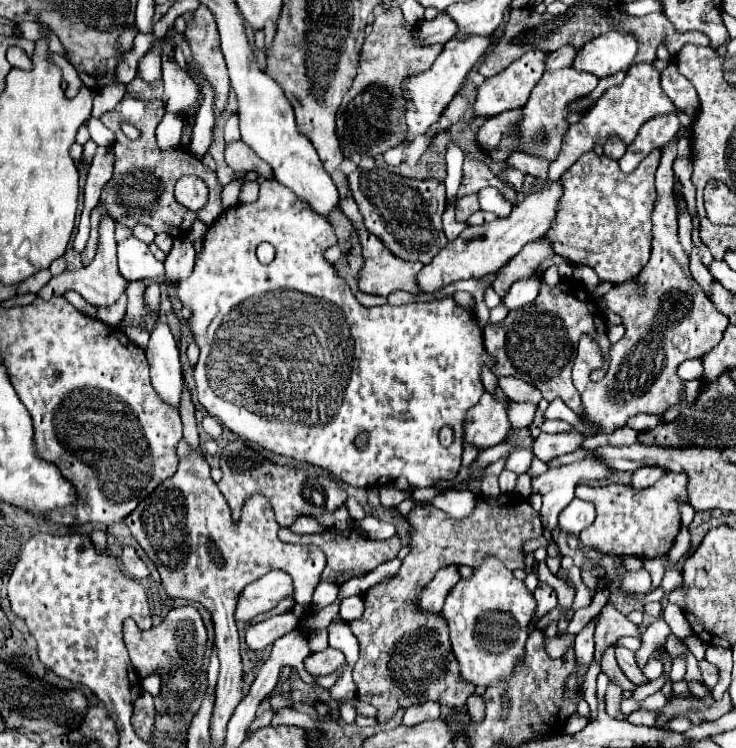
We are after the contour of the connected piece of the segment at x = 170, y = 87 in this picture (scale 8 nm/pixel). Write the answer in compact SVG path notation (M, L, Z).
M164 37L162 49L162 79L164 79L164 107L168 113L184 115L188 107L192 107L200 93L194 81L188 77L182 67L172 61L174 59L174 43L170 37Z

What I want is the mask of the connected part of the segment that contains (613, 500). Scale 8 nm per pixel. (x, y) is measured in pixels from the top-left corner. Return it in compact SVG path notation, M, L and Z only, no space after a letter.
M667 472L652 487L632 491L624 485L590 487L578 485L574 495L596 507L596 521L580 533L580 541L604 555L636 555L642 559L666 555L680 531L680 505L688 503L686 473Z

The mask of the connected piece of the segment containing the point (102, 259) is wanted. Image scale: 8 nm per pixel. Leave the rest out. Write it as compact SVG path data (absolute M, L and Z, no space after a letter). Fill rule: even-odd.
M102 215L100 219L100 229L98 229L98 251L96 257L92 259L90 265L82 267L80 271L64 271L58 277L52 277L50 281L37 293L37 296L44 300L50 300L53 296L62 296L66 291L72 290L80 293L90 305L102 307L102 305L112 305L124 291L128 281L120 275L118 263L116 263L116 239L114 239L114 225L116 221L110 215Z

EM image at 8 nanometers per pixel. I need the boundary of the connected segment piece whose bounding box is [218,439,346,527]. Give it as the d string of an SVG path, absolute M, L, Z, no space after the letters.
M228 439L228 445L224 445L224 449L220 451L220 469L224 477L220 479L218 487L232 509L234 521L240 518L242 501L252 493L262 493L264 497L268 497L280 527L288 527L302 513L332 513L346 501L346 491L336 481L326 477L312 477L308 475L308 471L290 465L276 465L256 453L246 443L246 439Z

